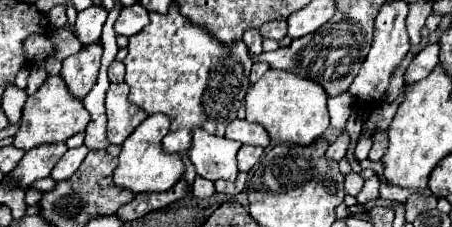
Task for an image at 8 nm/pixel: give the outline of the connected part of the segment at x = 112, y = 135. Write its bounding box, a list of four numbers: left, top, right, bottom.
[106,85,148,145]

